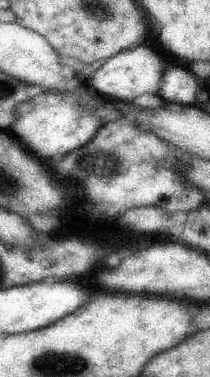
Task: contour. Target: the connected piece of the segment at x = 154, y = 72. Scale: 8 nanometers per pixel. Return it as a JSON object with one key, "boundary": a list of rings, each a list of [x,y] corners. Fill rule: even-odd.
{"boundary":[[[142,43],[103,60],[102,65],[92,73],[87,83],[92,85],[96,92],[111,100],[131,102],[134,97],[142,93],[155,95],[160,89],[163,73],[162,59],[159,54]]]}

